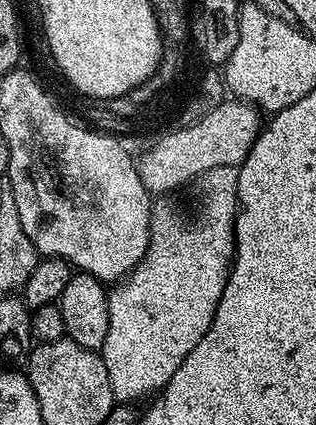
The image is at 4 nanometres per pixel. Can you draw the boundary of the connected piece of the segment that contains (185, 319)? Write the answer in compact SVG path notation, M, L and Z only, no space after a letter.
M216 167L208 171L206 175L200 176L201 208L198 209L197 216L190 223L184 223L169 207L163 208L162 211L154 210L149 225L149 247L145 250L145 256L141 258L135 270L129 272L123 281L118 282L108 292L109 320L107 321L107 337L105 338L105 344L101 346L99 354L107 365L107 377L111 381L113 398L118 404L129 405L137 401L133 399L141 399L144 395L150 394L149 396L152 396L154 393L160 392L162 387L166 387L169 384L175 369L179 369L179 365L185 360L187 353L191 353L191 349L195 349L195 345L199 345L199 341L207 333L207 329L211 329L211 321L215 317L215 309L219 305L219 297L227 285L229 268L233 265L233 222L237 216L237 172L238 168L235 167Z

